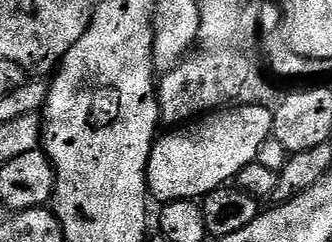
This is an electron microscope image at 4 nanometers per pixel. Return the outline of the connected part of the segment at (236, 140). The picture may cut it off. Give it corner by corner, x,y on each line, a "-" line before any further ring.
238,103
166,132
155,140
148,159
146,188
149,196
153,200
155,197
158,203
193,201
233,182
239,171
256,161
260,147
271,140
274,132
274,109

